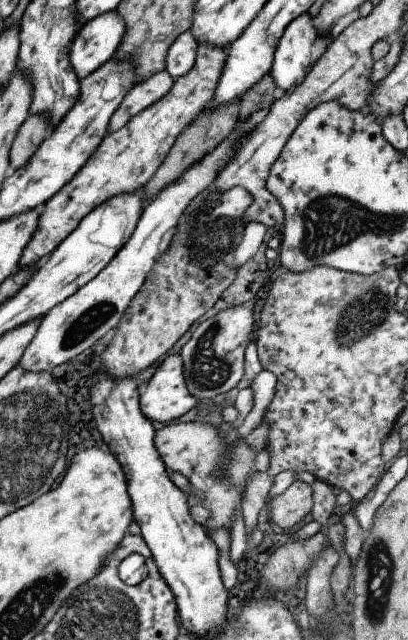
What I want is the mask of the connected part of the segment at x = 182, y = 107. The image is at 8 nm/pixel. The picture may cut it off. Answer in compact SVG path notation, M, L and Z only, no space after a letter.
M207 42L196 44L193 67L181 77L176 77L173 85L163 97L160 97L155 103L131 117L117 131L107 132L103 136L101 143L81 166L81 169L78 169L77 173L74 173L73 177L40 207L41 213L39 213L40 216L38 217L35 233L31 236L29 243L23 248L21 257L18 259L18 269L30 268L37 264L39 259L47 257L77 227L77 224L84 215L87 215L88 211L96 208L100 203L107 201L114 195L129 193L134 189L142 188L150 180L150 177L157 171L157 168L165 159L167 152L172 148L173 142L183 131L183 128L186 128L186 125L197 114L200 114L200 111L212 99L225 58L226 49L221 46L214 46Z

